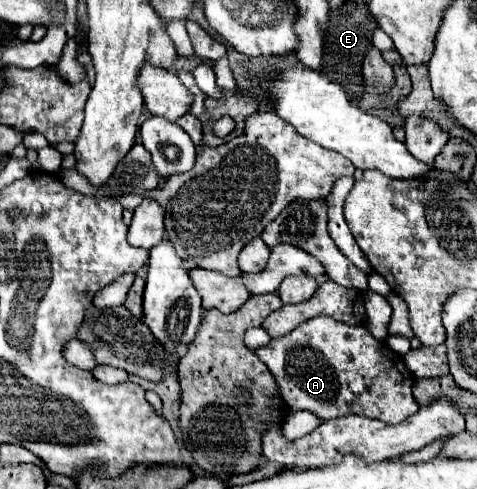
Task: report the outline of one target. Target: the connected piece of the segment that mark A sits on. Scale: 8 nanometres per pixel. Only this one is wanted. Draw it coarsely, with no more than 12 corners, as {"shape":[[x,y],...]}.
{"shape":[[330,316],[256,356],[290,412],[396,424],[414,378],[366,326]]}

